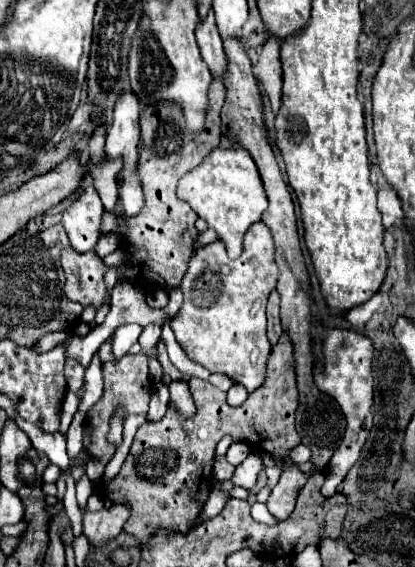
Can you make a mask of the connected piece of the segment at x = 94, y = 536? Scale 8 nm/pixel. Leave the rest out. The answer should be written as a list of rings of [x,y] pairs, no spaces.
[[[113,504],[111,508],[103,508],[99,512],[91,512],[85,508],[83,512],[83,534],[95,546],[105,546],[109,538],[115,538],[123,524],[131,514],[129,504]]]

